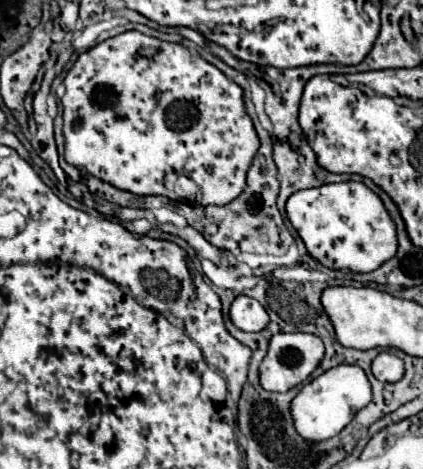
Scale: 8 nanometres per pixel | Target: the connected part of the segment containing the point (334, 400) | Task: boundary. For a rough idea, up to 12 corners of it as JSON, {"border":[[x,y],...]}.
{"border":[[341,364],[291,402],[307,442],[337,436],[371,402],[367,374]]}

